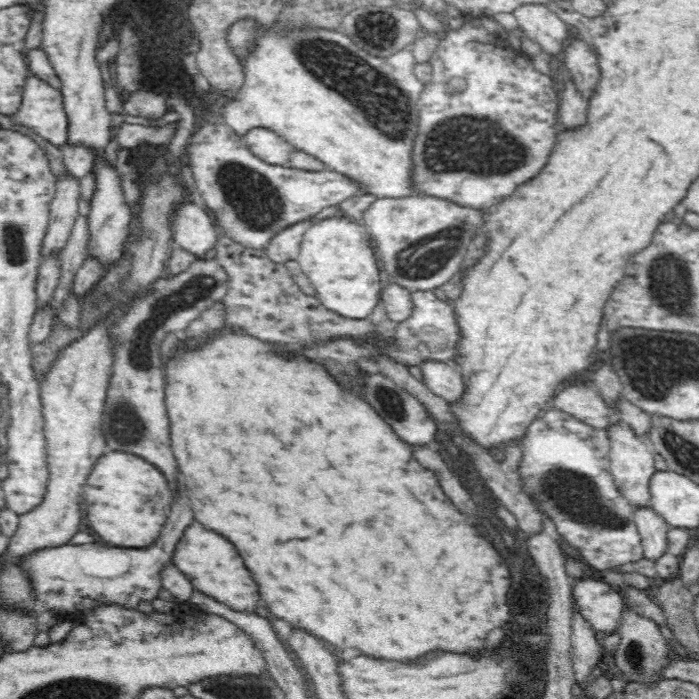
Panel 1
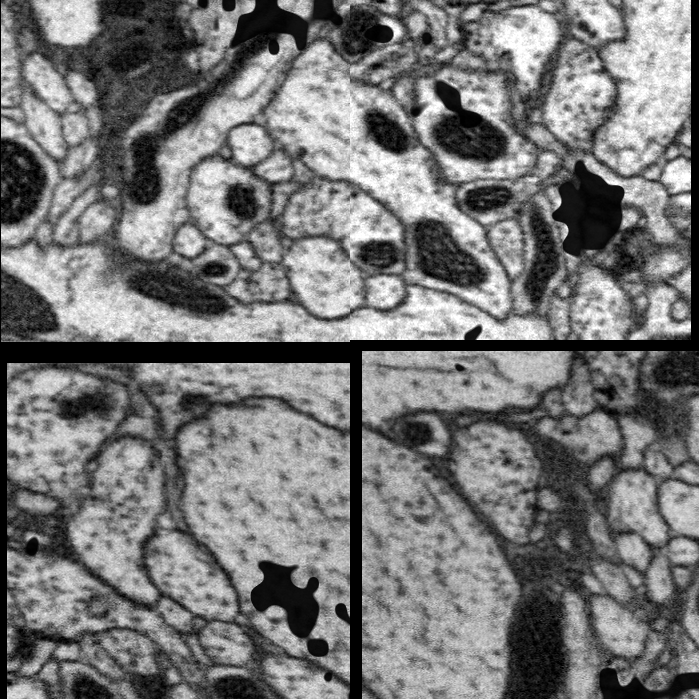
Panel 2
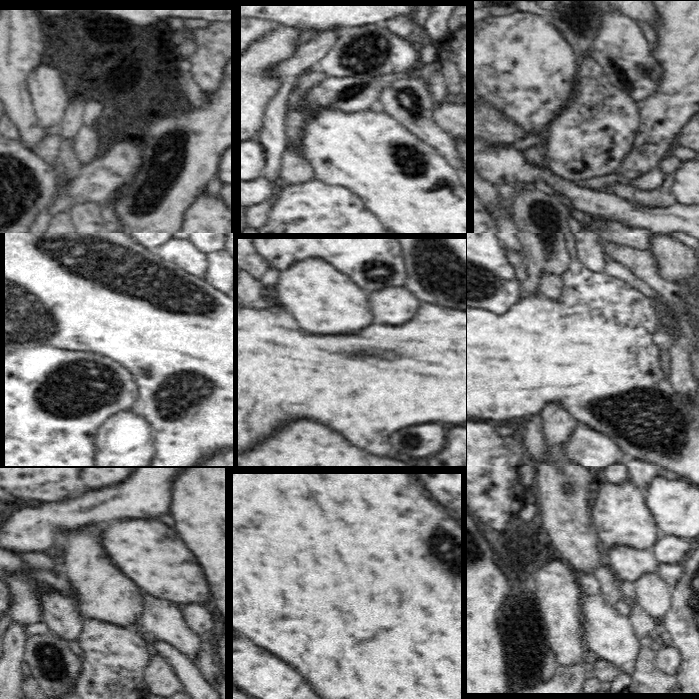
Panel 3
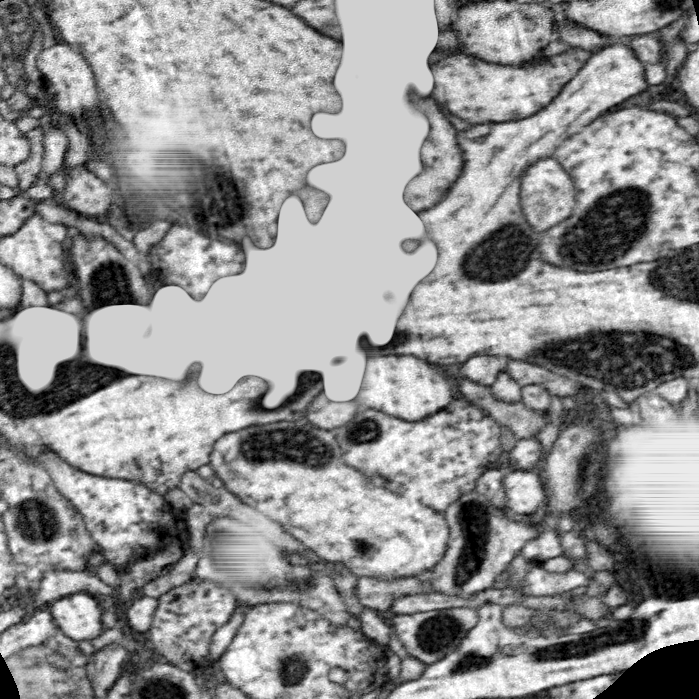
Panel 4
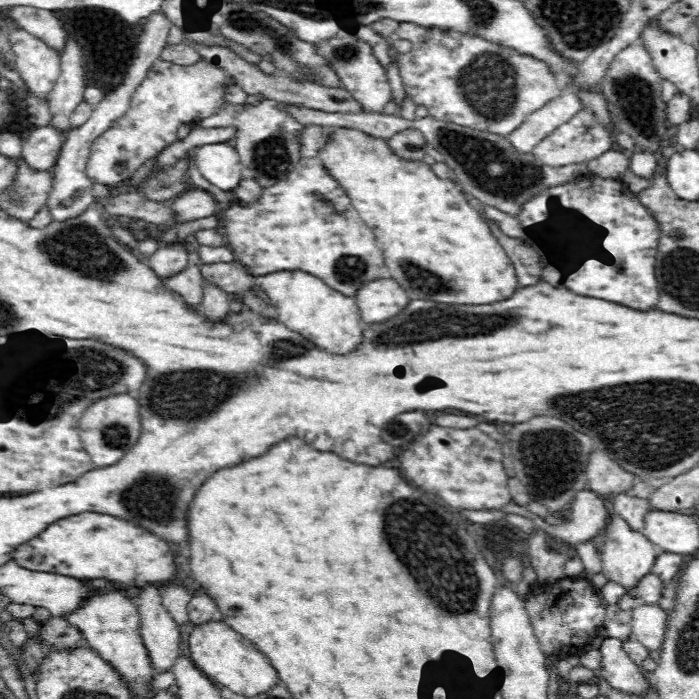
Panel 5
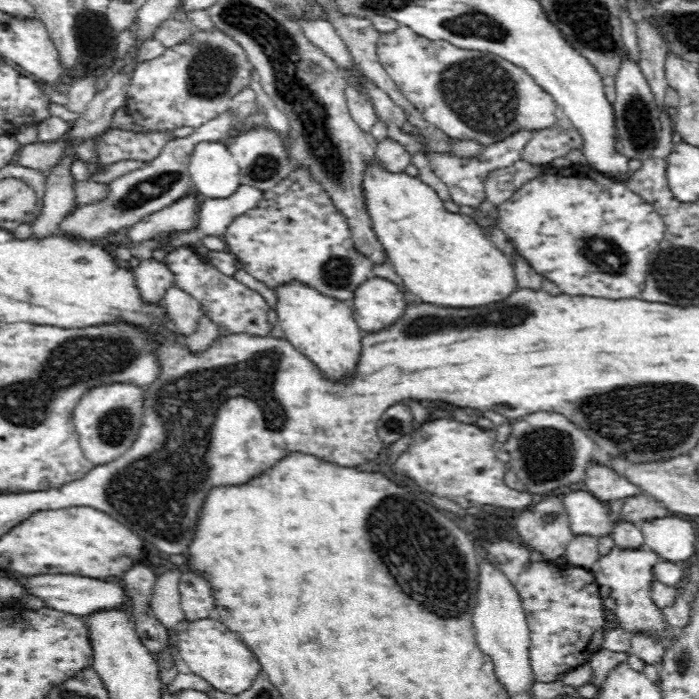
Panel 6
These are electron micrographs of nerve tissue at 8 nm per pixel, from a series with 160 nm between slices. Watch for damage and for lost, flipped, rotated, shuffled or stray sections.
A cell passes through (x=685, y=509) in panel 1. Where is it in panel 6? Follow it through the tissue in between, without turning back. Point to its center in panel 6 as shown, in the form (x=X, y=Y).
(x=672, y=539)

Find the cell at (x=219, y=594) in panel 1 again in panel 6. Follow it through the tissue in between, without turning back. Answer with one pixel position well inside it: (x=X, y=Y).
(x=76, y=541)

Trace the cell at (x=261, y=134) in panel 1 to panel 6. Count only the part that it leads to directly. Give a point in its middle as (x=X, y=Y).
(x=216, y=174)

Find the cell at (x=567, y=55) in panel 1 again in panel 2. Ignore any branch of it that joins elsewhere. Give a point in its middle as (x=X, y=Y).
(x=575, y=107)

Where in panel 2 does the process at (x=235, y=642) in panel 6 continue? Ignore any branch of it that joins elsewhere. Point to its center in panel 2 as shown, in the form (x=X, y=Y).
(x=305, y=689)

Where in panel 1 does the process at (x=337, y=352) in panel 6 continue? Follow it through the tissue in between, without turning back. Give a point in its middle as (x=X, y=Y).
(x=336, y=254)

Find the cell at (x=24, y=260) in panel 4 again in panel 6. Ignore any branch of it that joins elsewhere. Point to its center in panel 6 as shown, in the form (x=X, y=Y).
(x=628, y=573)

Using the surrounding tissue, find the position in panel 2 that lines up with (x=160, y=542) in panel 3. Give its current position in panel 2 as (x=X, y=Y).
(x=175, y=554)

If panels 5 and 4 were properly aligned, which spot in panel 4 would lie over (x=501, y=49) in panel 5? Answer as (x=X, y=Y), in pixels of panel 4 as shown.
(x=297, y=682)

